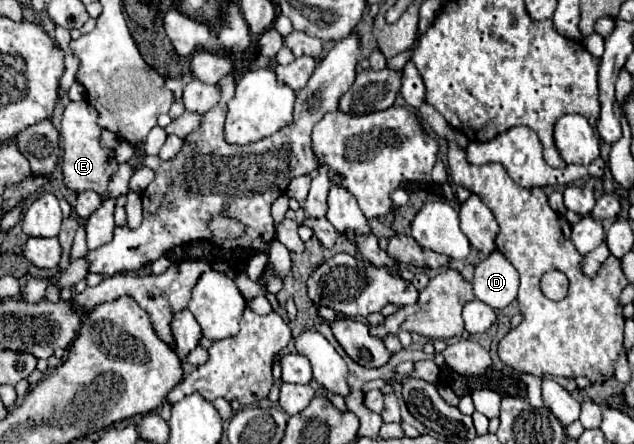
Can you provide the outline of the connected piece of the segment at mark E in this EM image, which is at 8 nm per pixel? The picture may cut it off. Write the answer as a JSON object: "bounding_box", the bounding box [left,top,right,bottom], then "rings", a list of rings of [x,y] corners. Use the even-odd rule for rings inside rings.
{"bounding_box":[61,100,119,196],"rings":[[[81,100],[71,102],[61,120],[61,136],[63,136],[63,178],[65,186],[73,192],[93,190],[101,196],[107,196],[107,186],[117,172],[119,164],[115,160],[115,150],[101,146],[101,126],[97,124],[97,110]],[[107,156],[107,160],[105,160]]]}

